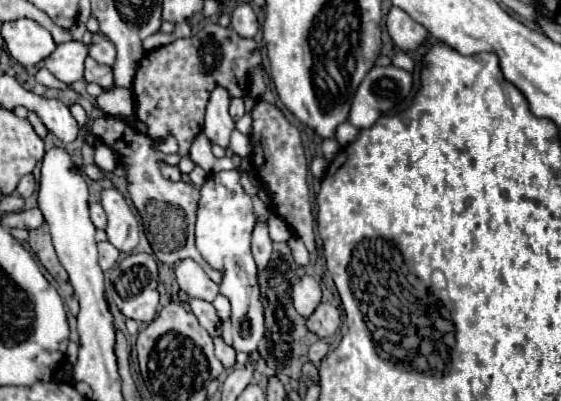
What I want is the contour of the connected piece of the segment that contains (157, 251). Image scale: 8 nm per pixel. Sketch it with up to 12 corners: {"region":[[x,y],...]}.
{"region":[[102,115],[92,131],[128,169],[128,191],[162,263],[194,259],[198,189],[162,177],[162,159],[126,121]]}

